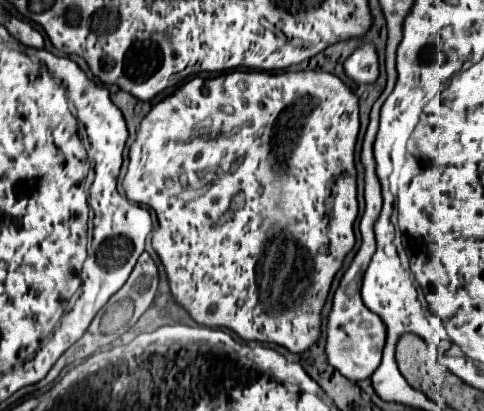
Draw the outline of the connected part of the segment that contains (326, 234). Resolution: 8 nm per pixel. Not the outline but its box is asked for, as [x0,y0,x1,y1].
[123,69,369,354]

